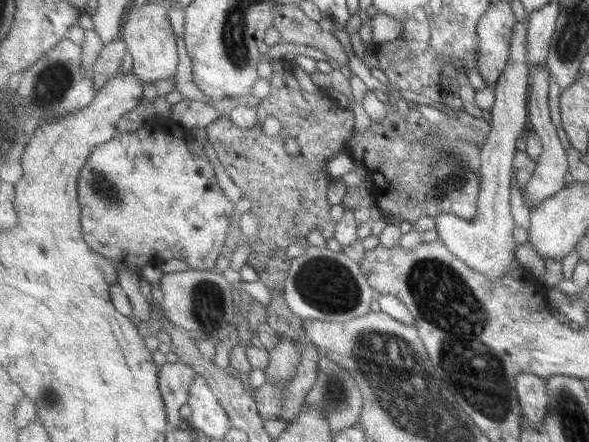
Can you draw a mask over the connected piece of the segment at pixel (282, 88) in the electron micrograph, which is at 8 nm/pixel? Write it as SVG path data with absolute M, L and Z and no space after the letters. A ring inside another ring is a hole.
M291 58L271 61L275 71L271 91L273 89L273 94L279 96L281 106L270 103L258 106L260 122L266 116L273 116L280 122L278 135L269 136L253 129L239 128L228 114L205 128L209 149L217 154L230 179L241 189L242 196L253 202L249 212L263 218L263 228L273 228L273 234L277 234L277 248L287 248L299 238L306 239L313 230L319 231L327 240L335 237L338 222L329 216L331 204L327 198L333 181L326 166L333 157L347 151L345 141L355 128L353 113L337 106L327 93L311 94L300 87L292 71L294 63ZM222 136L233 136L233 140L221 140ZM289 140L300 144L296 156L289 152Z

